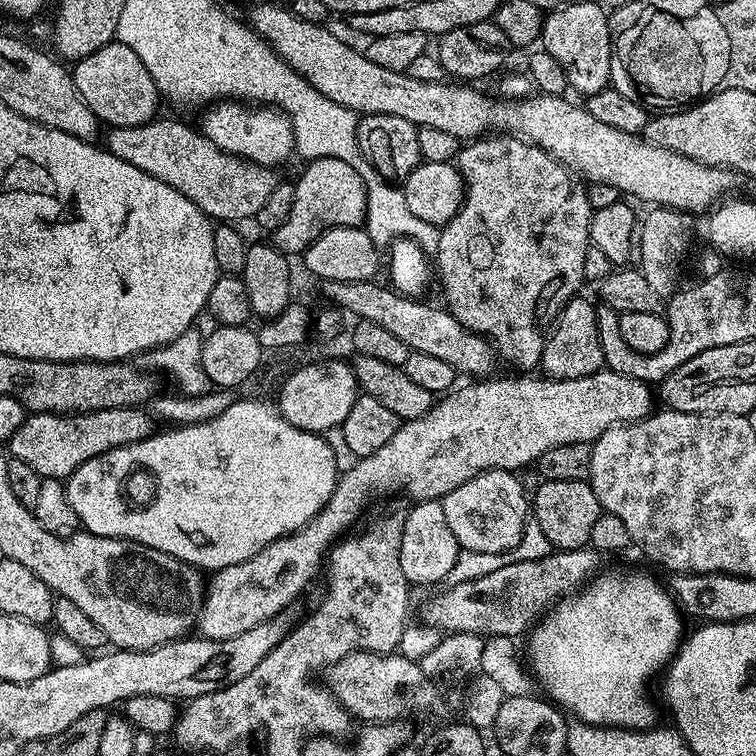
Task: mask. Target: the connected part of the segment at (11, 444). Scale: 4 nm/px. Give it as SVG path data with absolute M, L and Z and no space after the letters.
M141 407L111 408L93 412L34 412L14 430L6 442L11 459L26 462L43 479L67 481L68 477L98 454L106 454L118 446L130 446L145 440L154 431L154 421Z

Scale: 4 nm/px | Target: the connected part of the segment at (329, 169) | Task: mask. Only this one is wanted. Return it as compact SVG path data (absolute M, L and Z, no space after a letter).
M317 156L309 159L308 164L294 180L294 206L290 209L290 218L282 222L275 232L271 233L271 243L279 252L289 258L299 257L328 228L359 228L366 218L370 193L369 185L350 166L338 158Z

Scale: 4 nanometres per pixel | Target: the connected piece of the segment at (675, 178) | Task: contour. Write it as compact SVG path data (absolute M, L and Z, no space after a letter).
M256 4L252 13L246 16L247 23L260 35L265 42L306 82L314 86L338 106L346 106L357 114L377 116L390 114L398 118L406 118L406 122L419 127L435 126L437 130L446 130L454 134L461 142L475 140L485 134L511 134L522 136L532 141L542 150L546 150L555 160L560 161L565 168L579 174L588 182L606 182L610 186L618 186L625 197L633 201L645 200L648 206L662 208L679 208L681 212L697 214L707 213L738 181L737 173L726 168L711 168L705 164L695 164L678 154L660 146L654 146L640 134L626 134L622 130L614 130L614 126L606 126L606 122L598 122L587 107L571 104L564 96L545 96L529 94L522 100L506 100L495 95L487 96L479 92L479 87L469 86L464 82L418 82L418 78L410 78L407 72L386 70L386 66L378 66L378 62L370 62L370 58L360 49L351 48L344 40L339 40L324 24L302 22L287 7L280 4Z

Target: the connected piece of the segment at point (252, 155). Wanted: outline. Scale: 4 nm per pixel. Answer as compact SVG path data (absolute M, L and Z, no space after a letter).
M222 100L205 107L203 112L204 121L198 124L199 131L223 152L261 164L264 168L277 166L288 155L293 155L296 139L292 123L288 115L275 106L253 106L239 100Z

